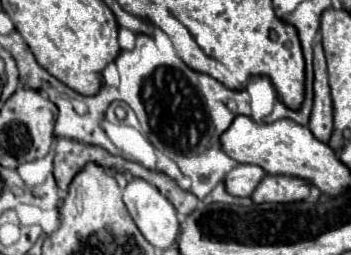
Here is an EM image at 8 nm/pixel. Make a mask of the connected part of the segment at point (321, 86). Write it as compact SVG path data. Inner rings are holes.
M318 42L314 46L314 106L308 122L310 132L322 140L328 142L332 134L332 98L328 88L328 76L326 76L326 60L322 44Z

